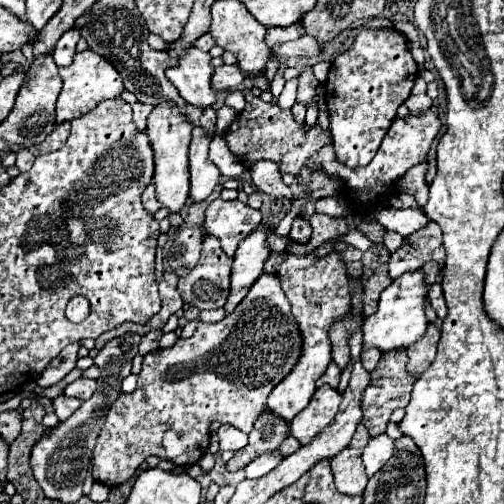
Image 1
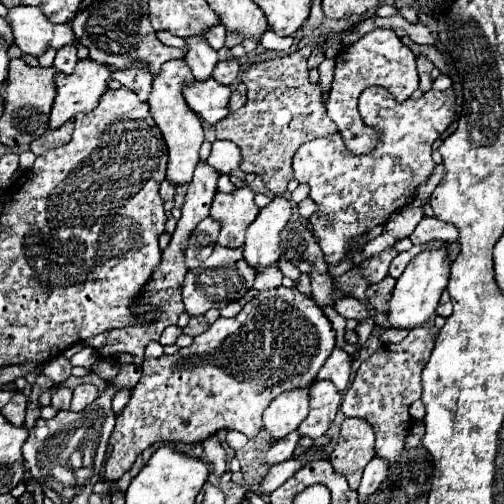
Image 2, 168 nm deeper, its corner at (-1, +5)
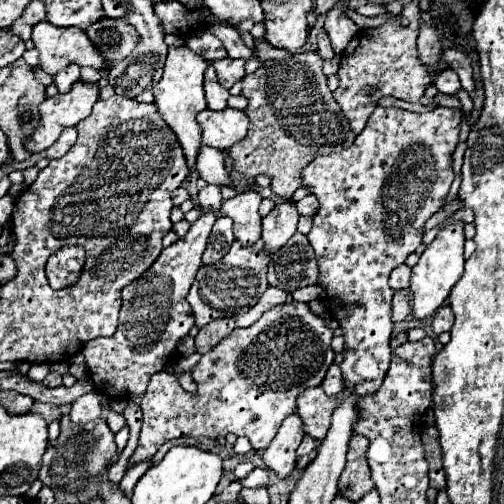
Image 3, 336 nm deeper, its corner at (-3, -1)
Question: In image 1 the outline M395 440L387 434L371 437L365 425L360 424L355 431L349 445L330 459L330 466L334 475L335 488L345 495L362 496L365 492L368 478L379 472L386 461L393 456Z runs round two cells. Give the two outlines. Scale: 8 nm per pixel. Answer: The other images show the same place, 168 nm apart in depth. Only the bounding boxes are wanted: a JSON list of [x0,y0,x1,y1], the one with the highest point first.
[[330,424,371,496],[362,434,395,478]]

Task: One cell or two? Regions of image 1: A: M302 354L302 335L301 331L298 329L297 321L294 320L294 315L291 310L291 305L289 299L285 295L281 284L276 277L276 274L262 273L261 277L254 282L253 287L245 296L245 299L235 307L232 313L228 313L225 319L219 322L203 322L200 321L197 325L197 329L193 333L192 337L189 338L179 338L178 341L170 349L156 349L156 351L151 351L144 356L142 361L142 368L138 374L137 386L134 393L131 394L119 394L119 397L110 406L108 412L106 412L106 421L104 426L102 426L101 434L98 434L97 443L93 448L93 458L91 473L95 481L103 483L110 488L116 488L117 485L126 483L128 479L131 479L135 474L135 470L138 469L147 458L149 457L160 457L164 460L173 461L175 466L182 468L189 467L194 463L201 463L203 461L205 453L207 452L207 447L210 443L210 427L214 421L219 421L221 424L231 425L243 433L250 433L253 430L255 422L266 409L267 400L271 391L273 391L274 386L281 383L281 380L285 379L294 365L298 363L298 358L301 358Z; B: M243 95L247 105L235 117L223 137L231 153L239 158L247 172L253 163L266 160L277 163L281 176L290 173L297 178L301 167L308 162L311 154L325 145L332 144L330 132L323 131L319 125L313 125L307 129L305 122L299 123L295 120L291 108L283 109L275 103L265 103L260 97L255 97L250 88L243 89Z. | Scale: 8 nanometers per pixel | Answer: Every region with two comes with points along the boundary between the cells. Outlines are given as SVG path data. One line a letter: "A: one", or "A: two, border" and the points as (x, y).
A: one
B: one

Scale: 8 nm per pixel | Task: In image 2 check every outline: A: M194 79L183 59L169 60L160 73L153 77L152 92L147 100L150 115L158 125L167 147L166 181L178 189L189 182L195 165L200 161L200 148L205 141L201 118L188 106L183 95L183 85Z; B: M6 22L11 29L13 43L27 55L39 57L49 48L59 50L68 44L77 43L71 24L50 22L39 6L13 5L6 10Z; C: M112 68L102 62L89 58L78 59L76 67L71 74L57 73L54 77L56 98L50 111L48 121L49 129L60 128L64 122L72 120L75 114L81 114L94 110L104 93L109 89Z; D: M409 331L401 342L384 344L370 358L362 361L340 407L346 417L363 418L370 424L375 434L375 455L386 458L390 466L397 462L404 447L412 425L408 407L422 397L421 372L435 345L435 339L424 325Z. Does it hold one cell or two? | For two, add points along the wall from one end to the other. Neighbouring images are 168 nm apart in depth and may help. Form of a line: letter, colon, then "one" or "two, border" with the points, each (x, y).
A: one
B: one
C: one
D: one

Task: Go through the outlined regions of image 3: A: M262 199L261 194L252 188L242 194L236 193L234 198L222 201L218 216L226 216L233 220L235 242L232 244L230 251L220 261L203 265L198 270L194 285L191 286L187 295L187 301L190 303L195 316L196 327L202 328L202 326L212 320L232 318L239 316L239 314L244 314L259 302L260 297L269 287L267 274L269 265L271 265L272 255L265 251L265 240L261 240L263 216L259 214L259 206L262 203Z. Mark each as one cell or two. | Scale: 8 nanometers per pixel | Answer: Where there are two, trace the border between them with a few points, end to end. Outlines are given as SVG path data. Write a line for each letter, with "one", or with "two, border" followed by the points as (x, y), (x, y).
A: two, border (260, 239), (252, 245), (243, 245), (239, 241), (235, 241)

